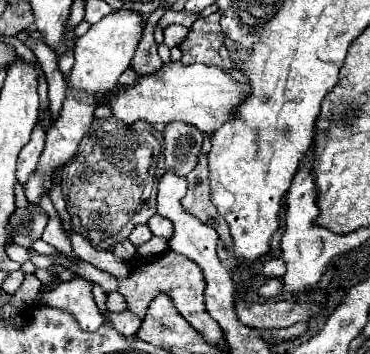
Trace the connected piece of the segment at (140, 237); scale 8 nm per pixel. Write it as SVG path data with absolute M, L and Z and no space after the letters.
M139 225L139 227L135 227L133 233L129 235L129 241L131 241L135 247L141 247L141 245L147 243L151 237L153 237L153 233L149 231L149 227L147 227L147 225Z

